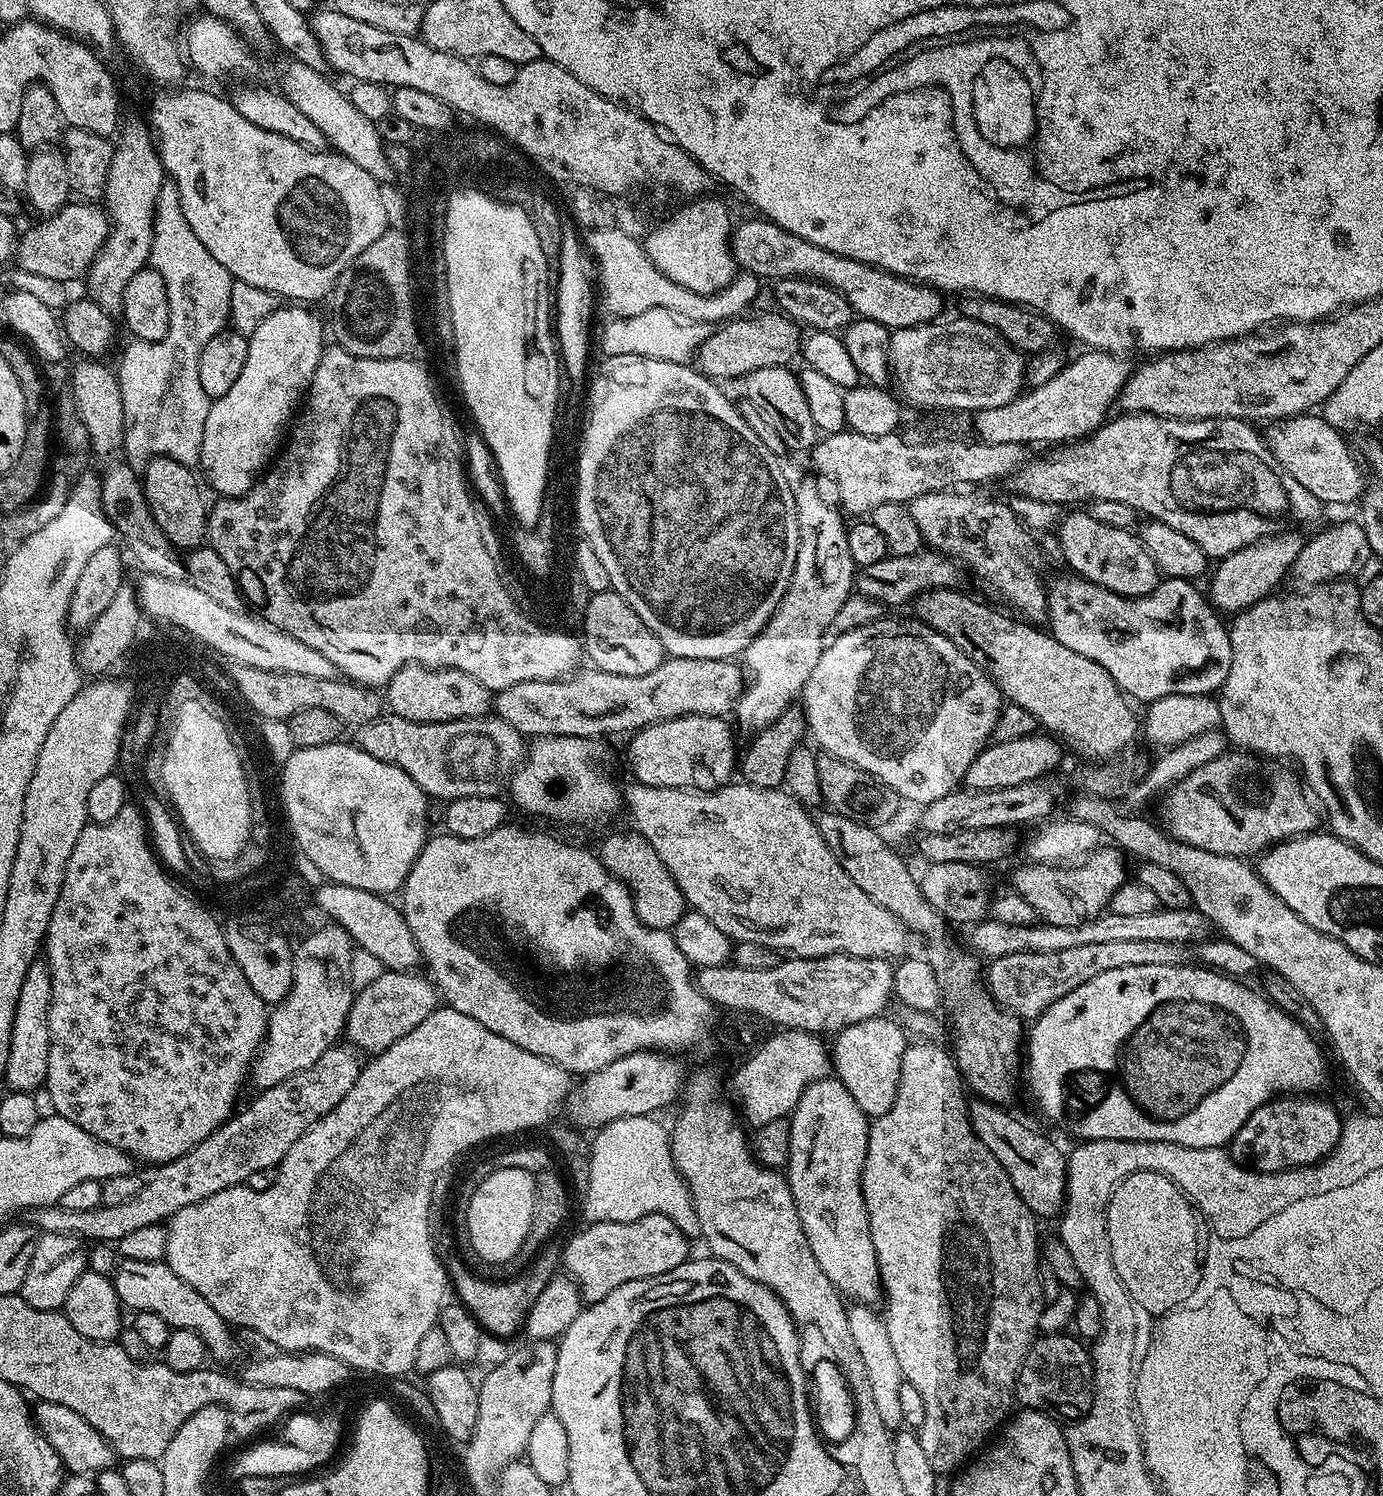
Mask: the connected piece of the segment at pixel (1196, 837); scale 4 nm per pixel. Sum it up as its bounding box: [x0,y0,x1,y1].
[1159,750,1318,858]

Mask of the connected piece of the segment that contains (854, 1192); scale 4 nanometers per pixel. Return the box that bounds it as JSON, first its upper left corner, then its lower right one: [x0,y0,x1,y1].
[786,1078,882,1305]

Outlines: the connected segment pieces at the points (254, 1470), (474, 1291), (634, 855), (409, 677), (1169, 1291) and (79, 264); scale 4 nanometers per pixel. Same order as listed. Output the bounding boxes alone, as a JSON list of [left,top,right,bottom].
[[232,1396,347,1480],[442,1250,562,1336],[598,830,686,929],[386,664,494,722],[1104,1172,1202,1318],[15,202,108,282]]

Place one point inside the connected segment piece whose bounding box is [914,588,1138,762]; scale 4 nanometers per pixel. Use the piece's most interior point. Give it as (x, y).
(1072, 698)

